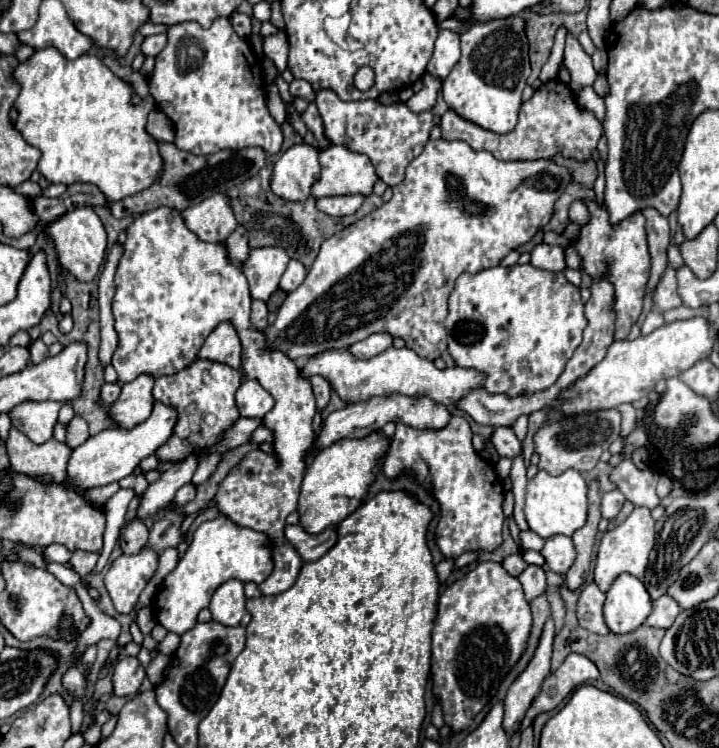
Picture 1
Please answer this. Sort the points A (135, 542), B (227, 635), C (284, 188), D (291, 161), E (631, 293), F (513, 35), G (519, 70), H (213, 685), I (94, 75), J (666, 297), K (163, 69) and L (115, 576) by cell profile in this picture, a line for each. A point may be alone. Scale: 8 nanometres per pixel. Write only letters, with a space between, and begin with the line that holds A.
A
B H
C D
E
F G
I
J
K
L

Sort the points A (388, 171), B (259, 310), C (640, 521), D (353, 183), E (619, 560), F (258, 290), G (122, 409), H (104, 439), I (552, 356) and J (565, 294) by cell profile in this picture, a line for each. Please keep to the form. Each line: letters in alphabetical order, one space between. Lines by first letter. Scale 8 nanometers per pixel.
A
B
C E
D
F
G
H
I J

